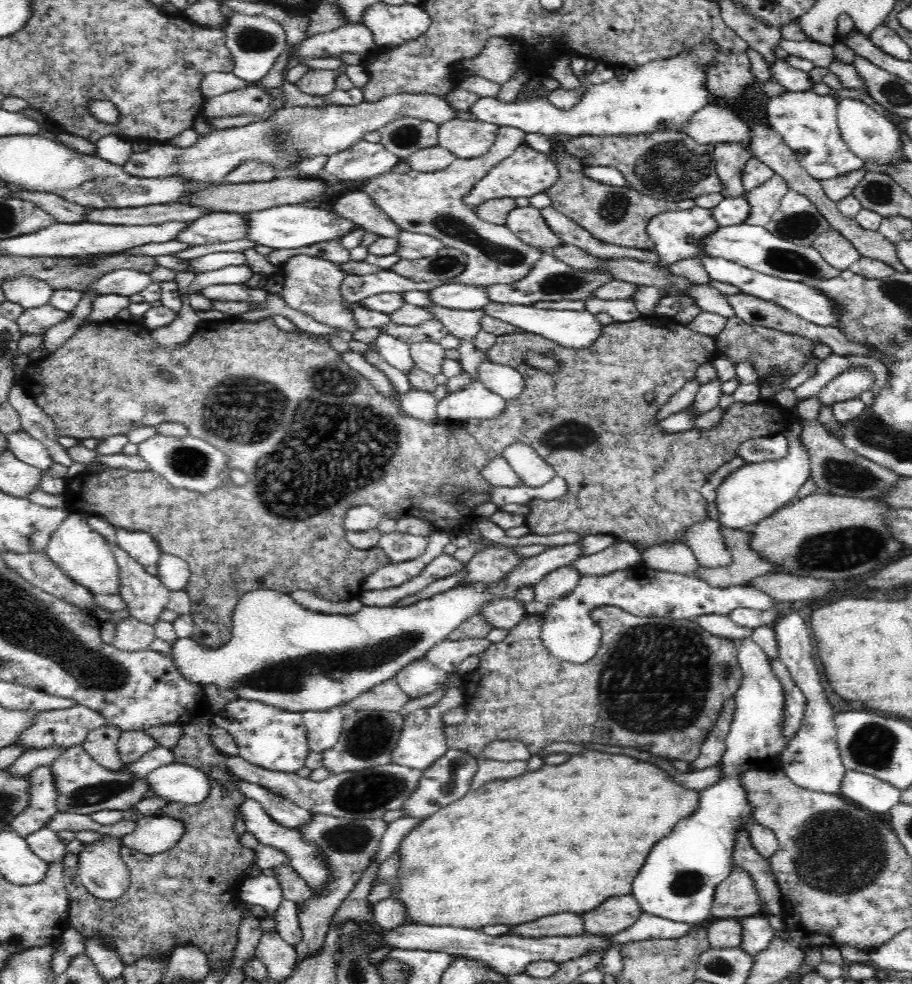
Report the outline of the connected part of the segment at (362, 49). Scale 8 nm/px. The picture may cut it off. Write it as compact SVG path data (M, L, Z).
M346 24L331 31L308 37L291 56L302 57L301 63L317 58L339 57L342 53L366 56L380 51L372 31L362 24Z

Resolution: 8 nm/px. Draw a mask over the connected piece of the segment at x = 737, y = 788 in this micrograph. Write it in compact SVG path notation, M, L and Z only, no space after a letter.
M752 637L740 640L737 643L737 648L743 679L740 688L735 692L734 716L725 741L726 751L721 760L724 776L720 778L720 782L716 782L716 785L700 791L700 805L697 810L676 826L676 830L670 838L666 838L666 840L662 838L652 848L652 854L648 854L648 862L644 864L640 874L636 876L634 888L632 888L632 896L636 898L643 912L676 922L688 922L694 925L711 917L710 910L715 896L714 892L733 870L732 850L736 844L736 834L740 828L747 828L748 824L752 824L755 820L746 789L741 784L741 775L753 768L770 768L771 764L781 759L783 751L790 742L782 732L784 689L782 689L780 679L772 672L766 648L760 648L760 645L754 642Z

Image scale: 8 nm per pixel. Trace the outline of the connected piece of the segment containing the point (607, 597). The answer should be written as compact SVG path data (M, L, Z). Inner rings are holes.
M639 565L605 575L581 576L571 593L556 599L540 614L543 616L541 639L548 652L560 660L574 664L592 660L602 642L602 629L590 617L590 612L598 606L617 606L639 617L696 621L696 618L704 614L729 615L740 608L767 611L778 604L768 594L764 594L763 590L756 590L747 584L720 588L710 586L697 576Z

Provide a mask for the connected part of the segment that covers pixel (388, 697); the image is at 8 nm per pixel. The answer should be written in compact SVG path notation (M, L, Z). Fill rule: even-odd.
M390 678L382 684L376 684L374 688L360 694L344 705L349 710L385 710L388 712L399 712L410 702L411 698L404 694L395 678Z

